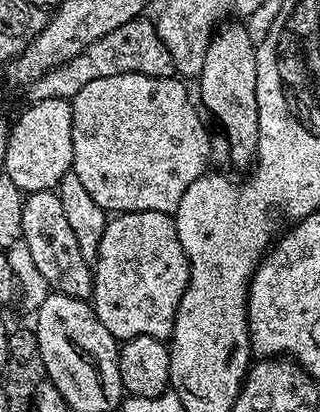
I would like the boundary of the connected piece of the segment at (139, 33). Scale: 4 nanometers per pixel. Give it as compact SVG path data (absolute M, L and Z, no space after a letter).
M144 16L136 17L133 21L123 23L123 27L115 27L111 35L103 35L91 47L87 47L78 57L65 61L57 69L45 73L31 86L32 95L36 100L63 97L72 99L91 79L103 79L107 75L123 75L124 73L138 73L152 77L174 76L171 51L167 51L167 43L159 39L159 31L152 20L145 21Z

